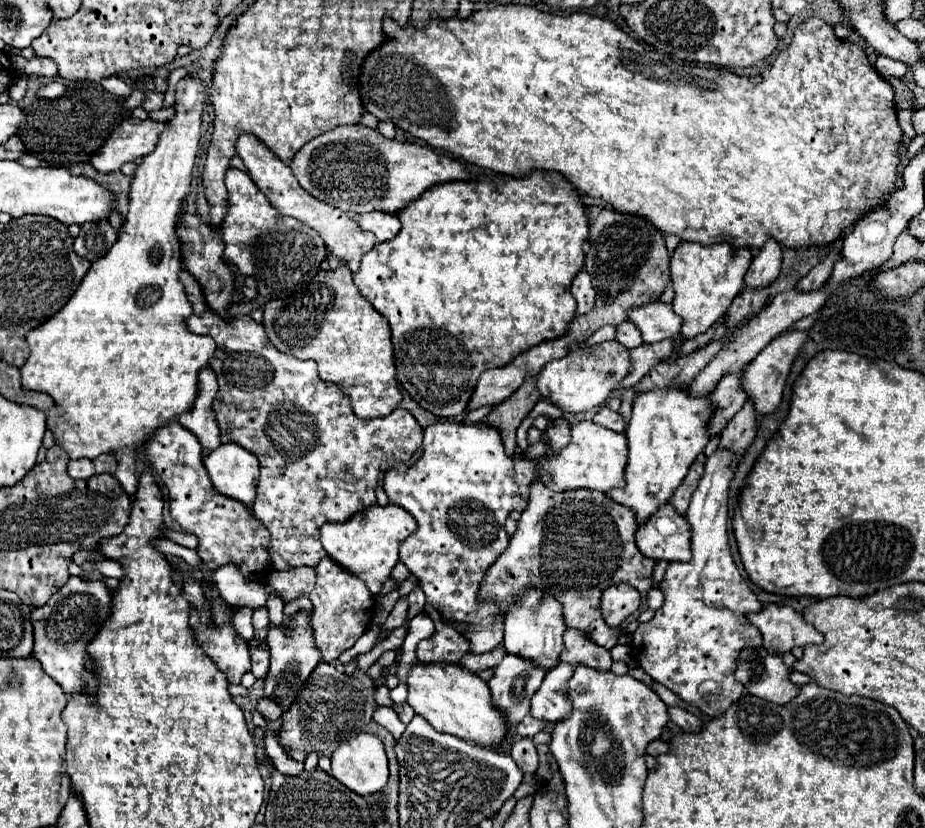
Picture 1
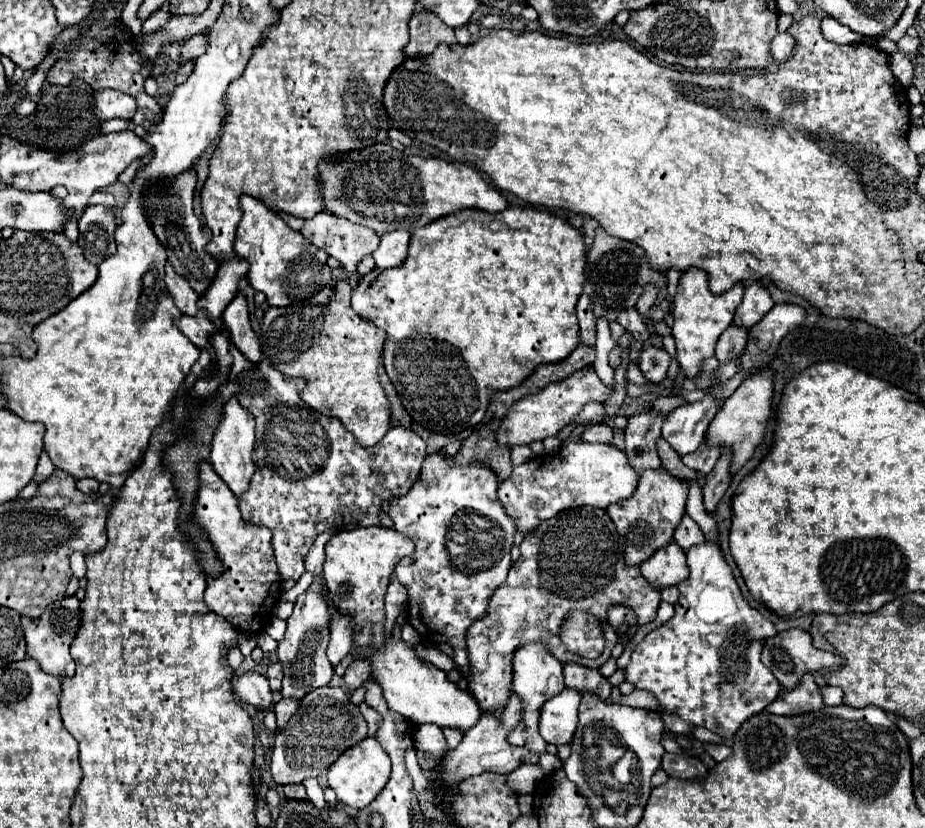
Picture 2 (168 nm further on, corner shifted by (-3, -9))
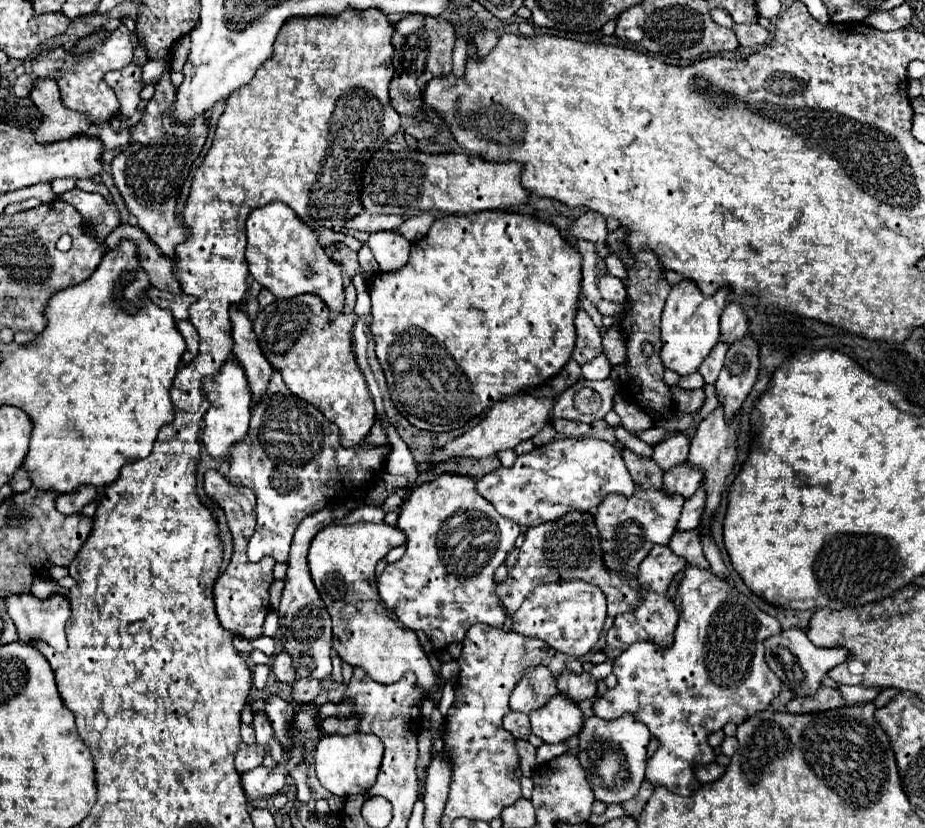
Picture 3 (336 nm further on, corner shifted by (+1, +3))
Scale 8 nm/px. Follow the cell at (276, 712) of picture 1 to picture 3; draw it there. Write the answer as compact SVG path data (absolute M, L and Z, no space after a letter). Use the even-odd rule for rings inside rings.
M297 679L291 687L293 687L291 695L295 703L311 703L319 695L321 683L317 679Z

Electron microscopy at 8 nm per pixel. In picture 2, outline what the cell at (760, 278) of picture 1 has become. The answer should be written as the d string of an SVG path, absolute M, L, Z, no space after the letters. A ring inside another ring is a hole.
M753 283L749 285L749 289L745 289L743 301L735 311L733 323L741 329L751 329L765 317L765 313L771 307L773 307L773 301L769 297L769 291L761 283Z

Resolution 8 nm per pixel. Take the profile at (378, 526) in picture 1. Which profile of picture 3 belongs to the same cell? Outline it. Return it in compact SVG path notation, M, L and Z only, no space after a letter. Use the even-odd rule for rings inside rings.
M387 523L327 525L311 541L309 571L333 619L333 649L337 655L345 663L361 667L377 683L389 685L399 681L405 673L413 673L417 677L415 685L433 699L433 693L439 691L439 683L429 657L417 635L411 629L405 629L401 621L391 617L385 609L375 581L377 563L391 549L405 543L407 533Z

